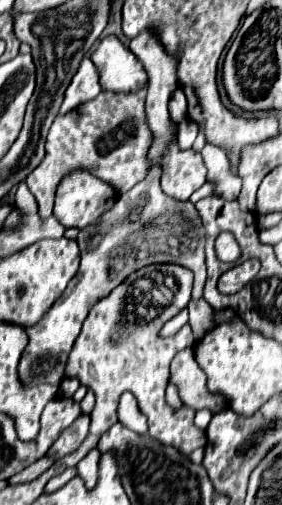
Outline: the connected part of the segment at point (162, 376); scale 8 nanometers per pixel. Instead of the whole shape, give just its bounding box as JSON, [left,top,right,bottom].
[57,265,207,467]

